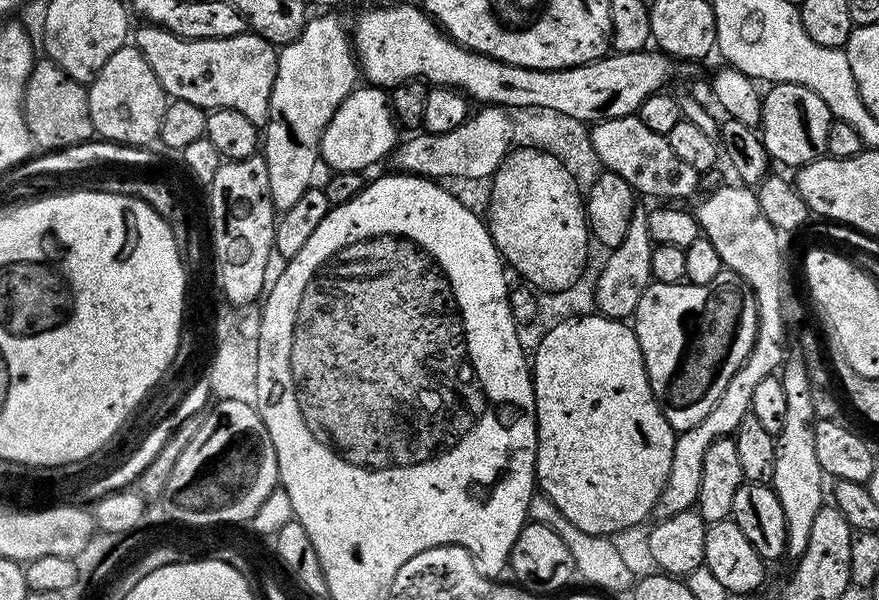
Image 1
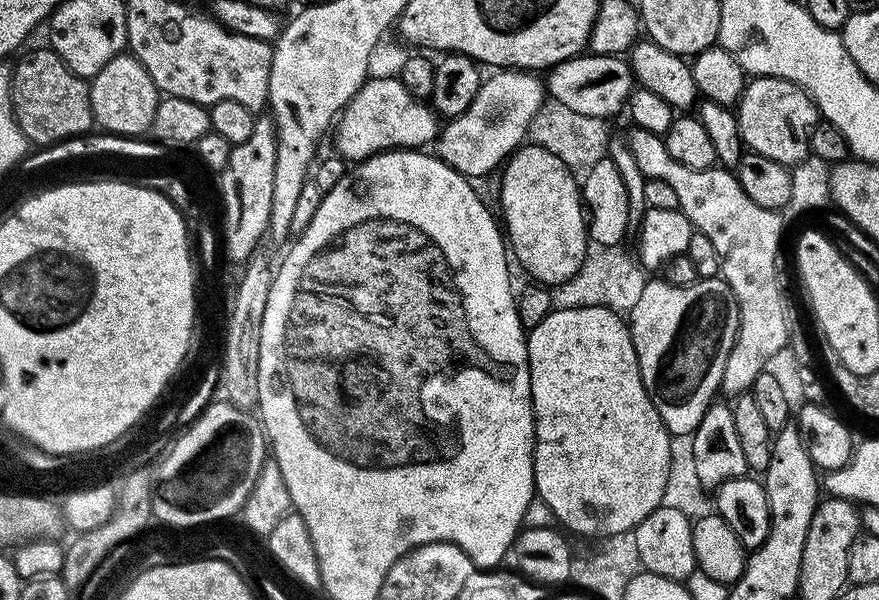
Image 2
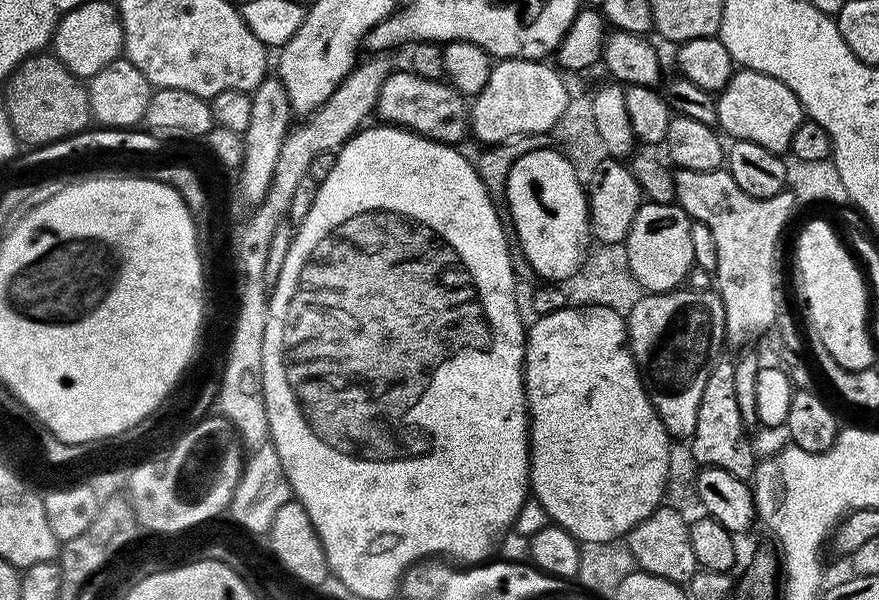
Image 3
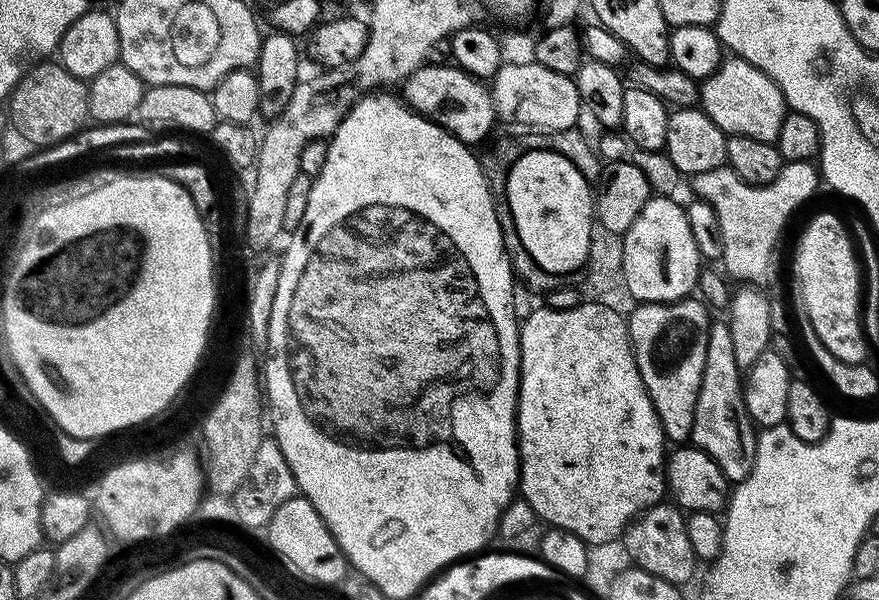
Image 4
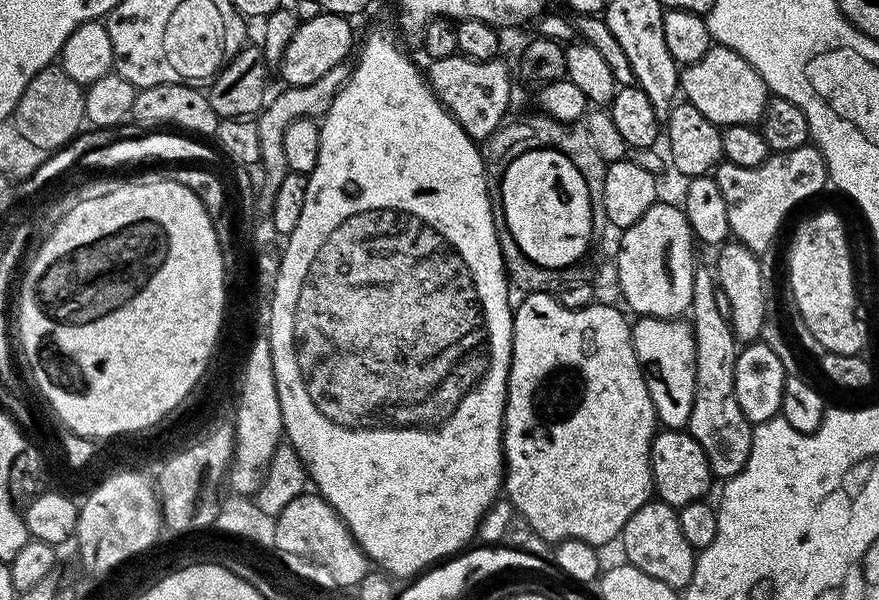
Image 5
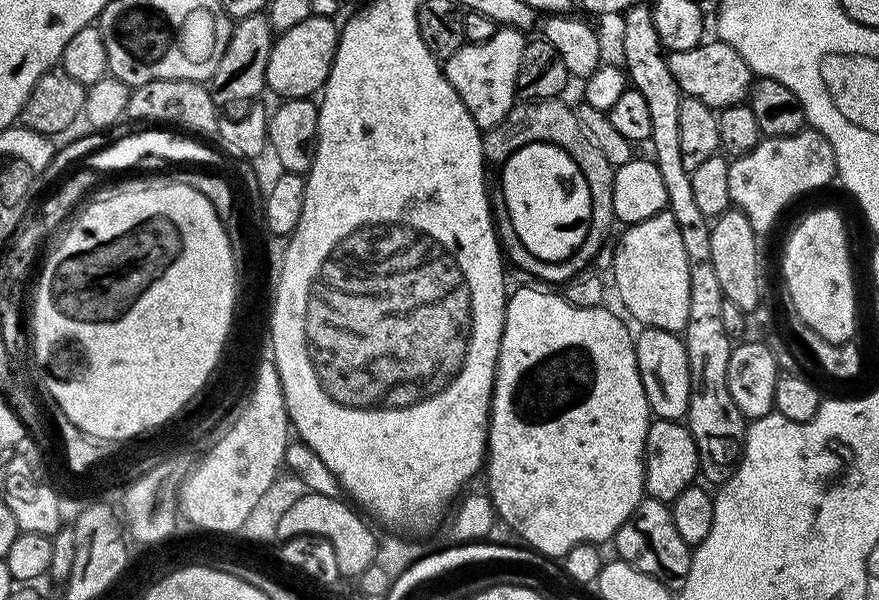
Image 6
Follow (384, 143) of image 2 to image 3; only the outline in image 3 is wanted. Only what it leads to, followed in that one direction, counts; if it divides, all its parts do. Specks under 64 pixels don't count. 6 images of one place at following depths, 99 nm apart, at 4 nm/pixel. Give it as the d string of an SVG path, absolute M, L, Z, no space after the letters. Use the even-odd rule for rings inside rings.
M411 70L404 72L389 71L386 82L382 84L380 97L376 103L375 115L381 116L381 121L392 126L407 128L409 132L417 132L420 136L425 136L428 140L437 140L440 144L459 145L460 139L469 135L469 111L470 104L466 97L457 88L444 80L427 80Z

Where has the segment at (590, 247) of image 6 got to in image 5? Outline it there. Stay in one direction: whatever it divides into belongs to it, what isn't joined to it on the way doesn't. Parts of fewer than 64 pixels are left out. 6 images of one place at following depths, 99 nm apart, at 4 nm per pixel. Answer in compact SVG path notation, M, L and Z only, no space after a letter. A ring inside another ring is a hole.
M535 112L522 120L505 121L496 129L496 132L483 141L481 156L484 158L485 175L492 178L501 173L502 168L519 154L526 153L531 148L555 148L564 156L570 158L577 166L579 172L586 182L587 192L591 200L592 226L595 231L600 232L607 229L608 215L604 206L605 178L608 163L598 154L596 148L590 141L588 129L581 123L564 123L549 116L548 113Z

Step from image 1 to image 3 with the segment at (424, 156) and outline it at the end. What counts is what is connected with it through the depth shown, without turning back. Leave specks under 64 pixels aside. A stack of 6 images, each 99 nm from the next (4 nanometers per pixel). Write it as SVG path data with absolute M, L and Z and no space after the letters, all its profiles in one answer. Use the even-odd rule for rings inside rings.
M508 59L497 61L492 67L490 79L488 82L486 82L486 86L482 88L482 90L471 103L469 111L469 129L471 137L475 137L478 141L482 142L481 145L491 146L493 144L500 144L502 141L509 140L511 137L525 136L526 133L549 133L550 131L553 131L569 104L570 93L568 94L568 88L565 82L562 80L563 75L553 65L550 65L550 67L547 64L548 63L545 61L528 59Z

